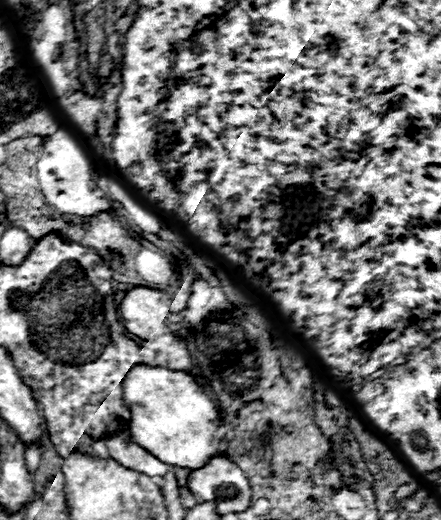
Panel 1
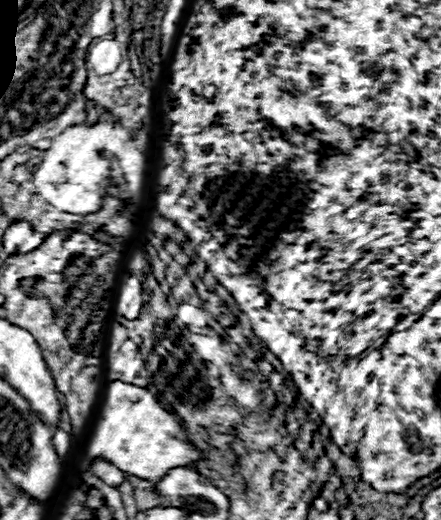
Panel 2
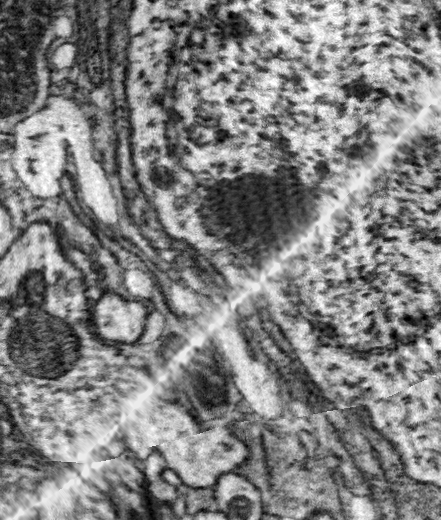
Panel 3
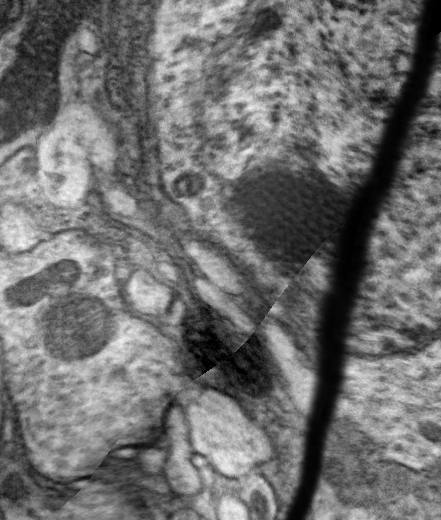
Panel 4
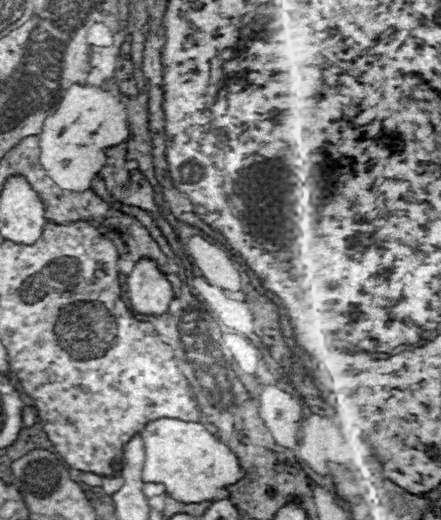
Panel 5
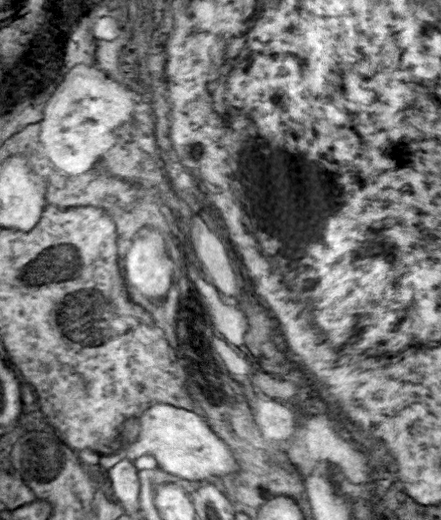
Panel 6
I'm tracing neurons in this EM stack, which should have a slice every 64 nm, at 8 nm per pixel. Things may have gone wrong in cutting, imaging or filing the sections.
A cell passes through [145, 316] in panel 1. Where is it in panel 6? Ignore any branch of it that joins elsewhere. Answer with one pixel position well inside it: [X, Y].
[149, 267]

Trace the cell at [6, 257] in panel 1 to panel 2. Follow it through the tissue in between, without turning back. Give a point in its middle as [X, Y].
[21, 238]

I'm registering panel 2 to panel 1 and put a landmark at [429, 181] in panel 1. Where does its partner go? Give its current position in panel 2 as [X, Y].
[429, 189]

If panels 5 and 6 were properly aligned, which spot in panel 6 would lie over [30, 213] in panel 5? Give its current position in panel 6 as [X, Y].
[27, 201]

